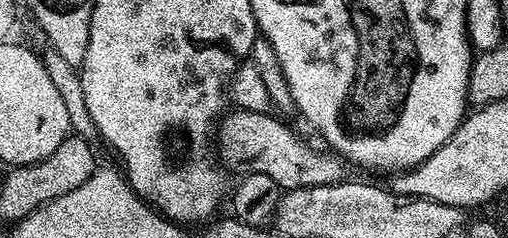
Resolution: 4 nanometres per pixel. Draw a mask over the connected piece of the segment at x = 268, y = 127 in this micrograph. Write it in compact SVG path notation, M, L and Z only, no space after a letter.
M239 108L233 112L227 112L216 129L216 149L223 162L247 165L247 170L268 175L268 179L276 182L282 191L336 184L347 176L347 162L337 153L321 153L313 149L308 142L301 141L284 122L277 121L282 119L273 112L257 113Z

